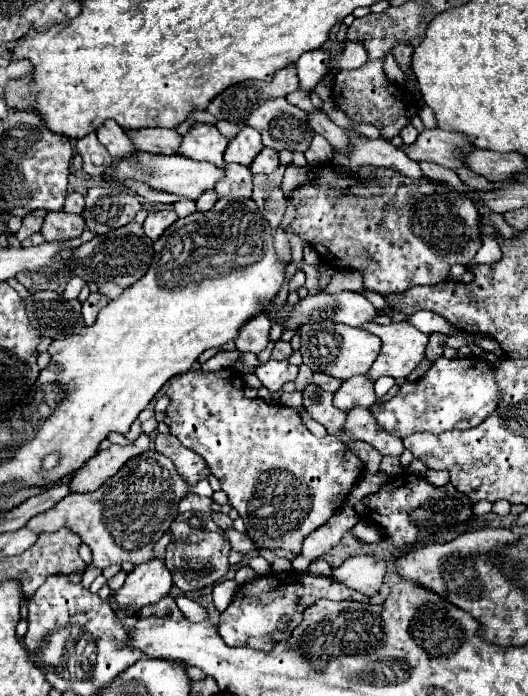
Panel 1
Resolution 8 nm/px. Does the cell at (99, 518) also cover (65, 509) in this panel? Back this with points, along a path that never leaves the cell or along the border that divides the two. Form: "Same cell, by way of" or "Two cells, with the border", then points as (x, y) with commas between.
Same cell, by way of (84, 506)

